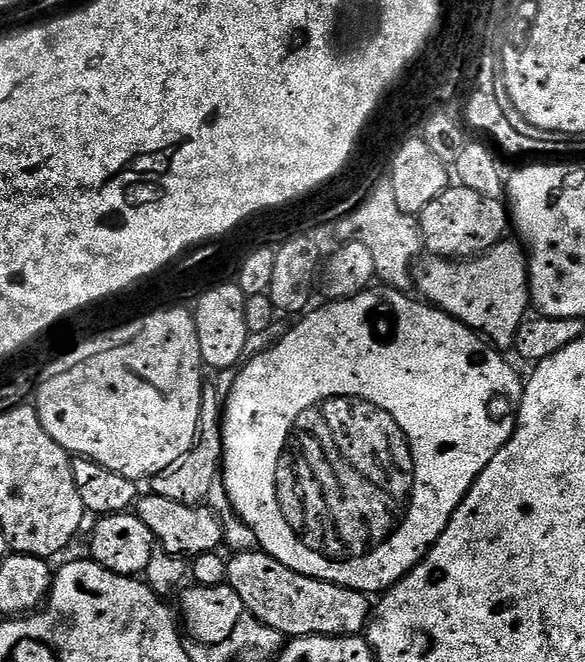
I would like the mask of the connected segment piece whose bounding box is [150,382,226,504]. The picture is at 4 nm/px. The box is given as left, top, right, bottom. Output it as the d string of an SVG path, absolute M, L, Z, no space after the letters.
M205 383L204 401L200 407L200 421L196 431L194 446L176 463L166 470L162 470L157 476L151 477L151 491L162 498L170 498L170 502L182 502L183 504L204 504L210 494L210 486L218 482L224 462L224 437L222 435L222 413L226 396L223 391Z

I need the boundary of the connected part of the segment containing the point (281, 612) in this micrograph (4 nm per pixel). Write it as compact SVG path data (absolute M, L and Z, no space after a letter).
M240 552L228 560L229 586L242 598L244 611L284 638L297 636L359 636L368 627L369 597L353 588L331 584L282 566L269 552Z

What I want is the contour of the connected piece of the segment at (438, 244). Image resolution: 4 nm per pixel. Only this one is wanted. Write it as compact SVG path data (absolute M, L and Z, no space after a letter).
M449 186L430 206L426 206L418 214L420 234L423 236L423 247L436 258L475 258L482 252L489 252L495 244L505 239L510 228L510 213L499 199L487 197L477 190L463 186Z

